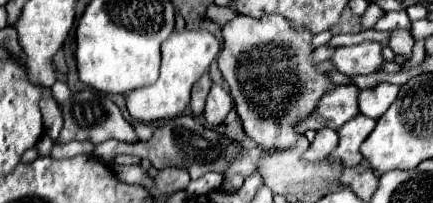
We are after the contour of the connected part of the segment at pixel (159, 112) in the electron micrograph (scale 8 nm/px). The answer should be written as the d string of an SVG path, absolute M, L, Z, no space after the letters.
M203 29L197 31L173 31L171 37L161 45L161 75L159 79L149 85L127 93L127 111L133 119L143 123L151 123L157 119L173 119L181 115L189 107L191 87L193 83L209 71L211 61L219 53L219 41Z

